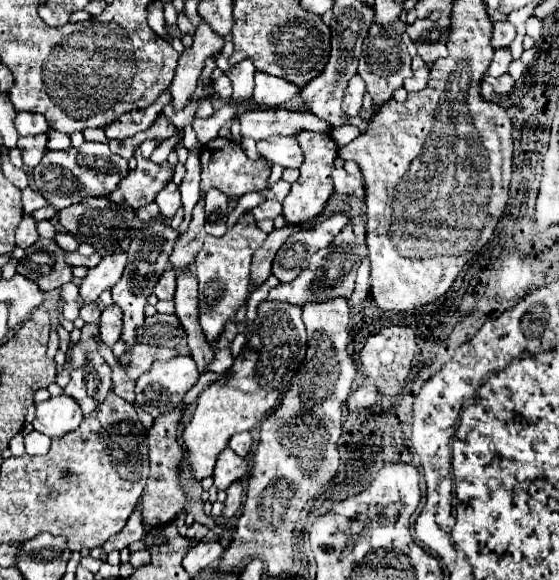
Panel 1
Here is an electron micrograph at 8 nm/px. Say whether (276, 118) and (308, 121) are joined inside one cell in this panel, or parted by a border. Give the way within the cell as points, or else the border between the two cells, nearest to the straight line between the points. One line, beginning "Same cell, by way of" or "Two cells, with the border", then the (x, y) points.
Same cell, by way of (292, 122)

